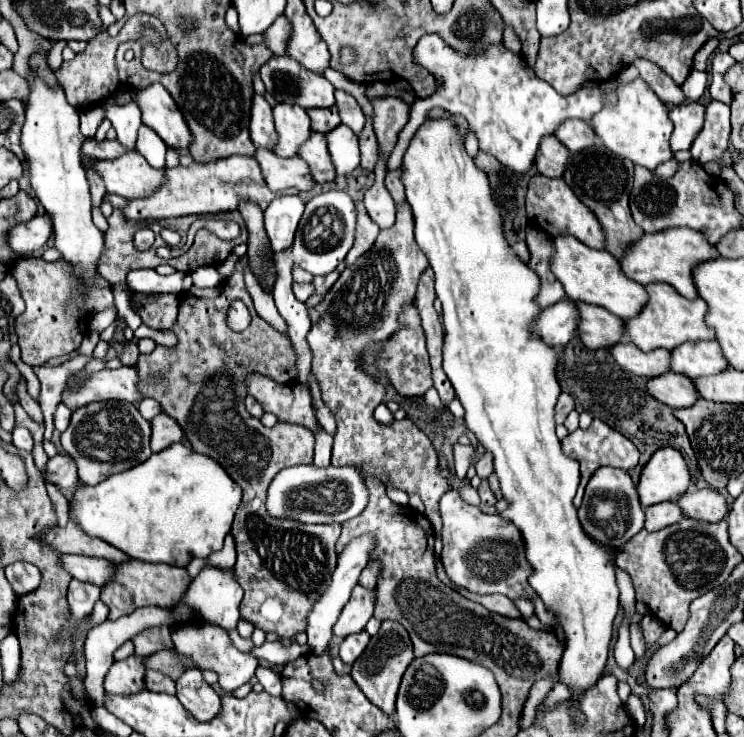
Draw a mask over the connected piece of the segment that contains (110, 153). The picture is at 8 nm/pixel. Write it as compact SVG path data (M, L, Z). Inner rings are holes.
M86 139L82 143L82 153L92 157L92 159L116 159L126 153L126 149L118 141L96 141L96 139Z

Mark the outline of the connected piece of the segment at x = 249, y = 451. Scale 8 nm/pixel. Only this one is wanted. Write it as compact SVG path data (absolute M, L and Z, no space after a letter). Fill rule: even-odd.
M242 257L230 283L222 283L214 289L190 289L182 297L180 313L172 327L178 335L176 347L166 349L158 345L150 355L140 355L134 343L126 343L120 361L122 365L138 365L140 393L156 399L162 405L162 411L180 423L192 449L216 459L244 491L232 525L232 537L238 551L234 575L244 589L240 617L264 633L294 639L304 631L306 615L316 597L324 593L336 567L334 545L342 526L338 523L304 525L292 519L272 519L266 511L266 491L276 473L284 467L312 463L314 435L304 425L276 423L268 429L262 423L244 423L246 389L242 393L242 377L246 373L262 373L278 383L296 381L296 355L292 343L286 334L270 327L254 311L242 279L246 265L248 257ZM234 299L244 301L252 315L250 327L242 333L236 333L226 325L226 313ZM156 371L164 373L166 381L158 387L148 387L146 377Z

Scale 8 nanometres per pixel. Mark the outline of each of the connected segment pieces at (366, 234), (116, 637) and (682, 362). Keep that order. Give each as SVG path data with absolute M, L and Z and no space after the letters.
M354 201L354 203L356 203L356 213L358 213L356 239L354 239L352 249L346 255L346 265L352 265L360 255L364 255L374 245L374 239L380 231L376 227L376 223L372 223L372 219L368 219L368 213L364 211L364 203L362 201Z
M142 607L142 609L136 609L134 613L118 619L118 621L104 621L100 623L98 627L94 627L90 633L88 633L88 639L86 639L86 655L88 655L88 661L86 661L86 667L88 667L88 675L86 675L86 681L84 681L84 687L88 691L88 697L92 699L94 705L102 705L104 703L104 677L108 673L108 669L112 667L114 663L114 651L128 639L132 639L136 633L148 629L148 627L162 627L162 625L168 625L172 627L176 623L176 617L174 617L174 611L172 609L162 609L162 607Z
M696 341L682 343L676 351L670 351L670 371L682 373L690 379L702 375L716 375L728 367L720 347L716 341Z

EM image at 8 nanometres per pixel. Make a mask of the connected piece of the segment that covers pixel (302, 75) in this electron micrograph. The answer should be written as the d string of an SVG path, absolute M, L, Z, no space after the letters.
M274 55L264 67L260 67L266 89L280 103L294 103L302 109L332 107L334 87L322 77L286 55Z

